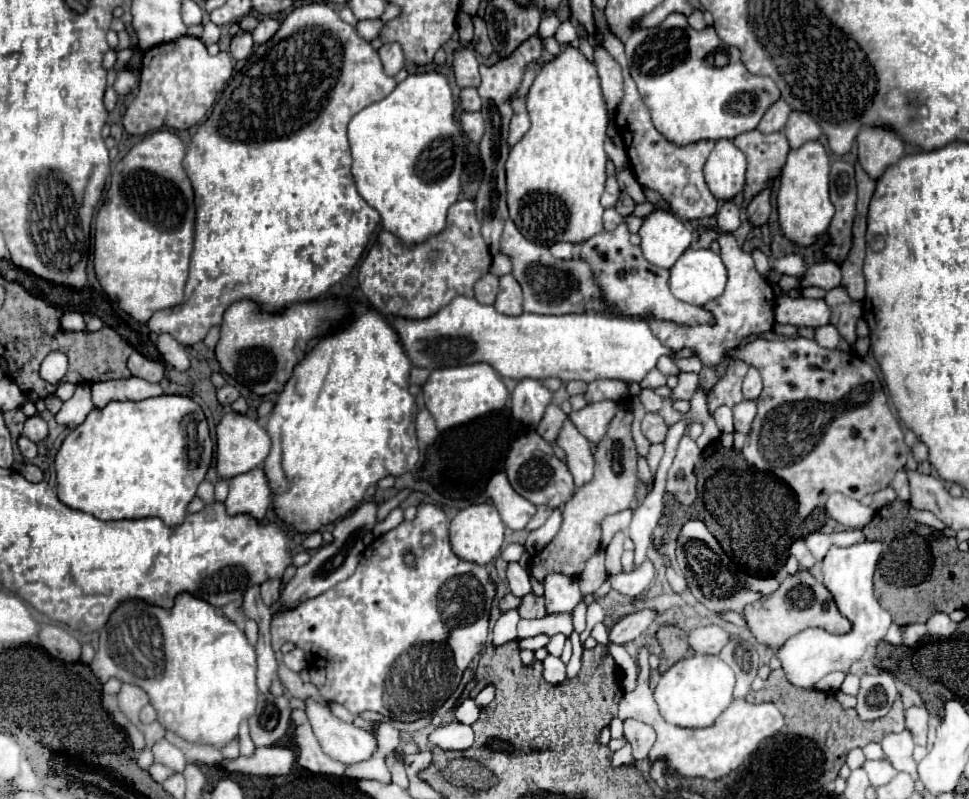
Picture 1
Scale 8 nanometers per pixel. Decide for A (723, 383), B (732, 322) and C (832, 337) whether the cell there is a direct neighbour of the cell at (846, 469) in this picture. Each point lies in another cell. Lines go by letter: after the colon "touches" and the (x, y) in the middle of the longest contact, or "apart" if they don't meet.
A: touches (740, 360)
B: touches (742, 343)
C: touches (822, 346)

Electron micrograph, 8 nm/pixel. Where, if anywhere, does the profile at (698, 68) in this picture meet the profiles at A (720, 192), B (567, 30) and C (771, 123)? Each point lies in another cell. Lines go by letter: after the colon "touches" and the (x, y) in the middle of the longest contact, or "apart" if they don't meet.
A: touches (723, 138)
B: apart
C: touches (765, 112)

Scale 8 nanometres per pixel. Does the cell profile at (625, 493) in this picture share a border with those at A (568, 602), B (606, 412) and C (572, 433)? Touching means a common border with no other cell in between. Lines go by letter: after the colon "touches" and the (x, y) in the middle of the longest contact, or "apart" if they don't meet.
A: touches (561, 574)
B: touches (609, 423)
C: touches (592, 472)

